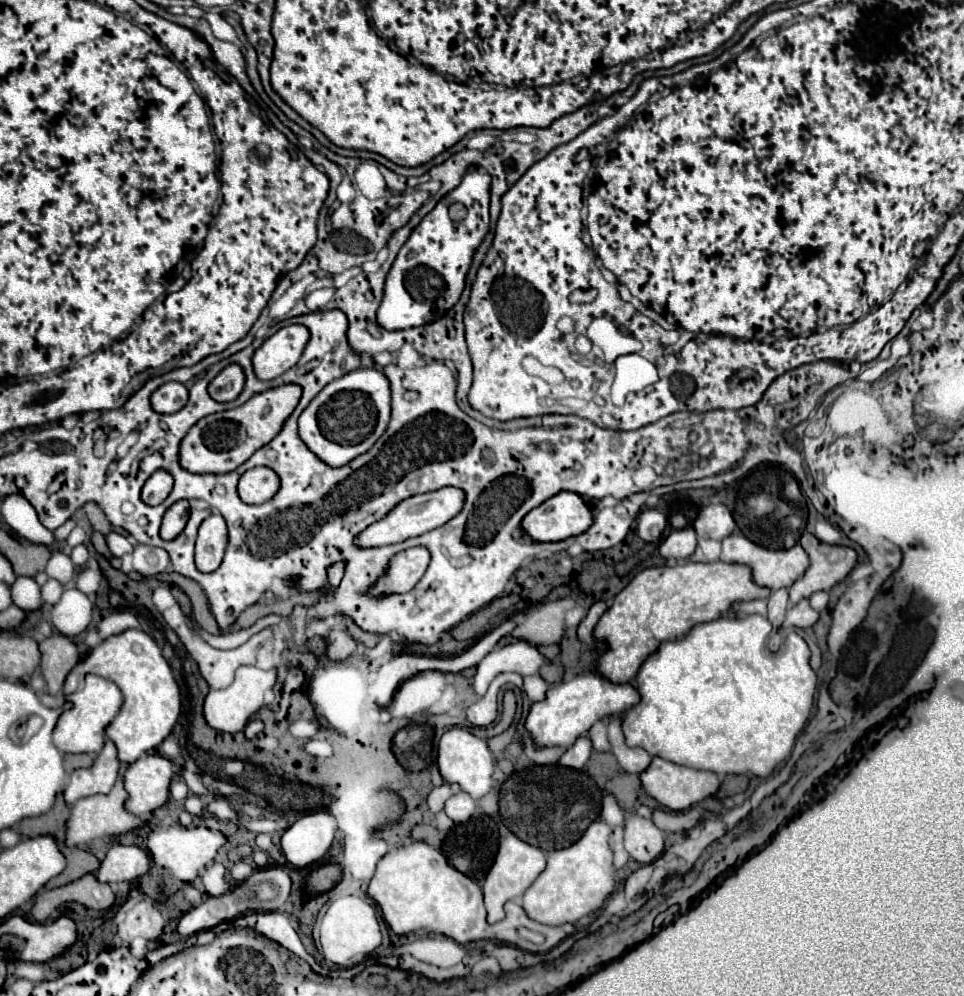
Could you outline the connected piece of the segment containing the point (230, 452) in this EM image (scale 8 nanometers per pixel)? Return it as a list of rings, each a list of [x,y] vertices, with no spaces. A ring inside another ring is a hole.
[[[286,384],[260,392],[234,410],[204,416],[190,428],[190,432],[180,442],[180,452],[178,452],[180,466],[194,474],[226,474],[236,470],[258,448],[268,444],[280,432],[282,424],[296,408],[300,396],[302,396],[300,386]]]

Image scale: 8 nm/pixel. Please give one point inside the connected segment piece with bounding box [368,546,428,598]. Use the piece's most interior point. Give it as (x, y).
(404, 570)

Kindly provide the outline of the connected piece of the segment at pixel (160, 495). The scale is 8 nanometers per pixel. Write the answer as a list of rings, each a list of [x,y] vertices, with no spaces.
[[[156,470],[144,484],[142,488],[142,502],[148,506],[158,506],[160,502],[164,502],[168,498],[168,494],[172,492],[172,476],[168,476],[168,472],[164,470]]]

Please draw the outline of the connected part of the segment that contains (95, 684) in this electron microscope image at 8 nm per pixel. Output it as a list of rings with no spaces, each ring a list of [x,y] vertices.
[[[86,676],[84,686],[68,696],[68,702],[72,704],[64,714],[58,718],[58,724],[54,728],[54,744],[60,752],[86,752],[86,754],[98,754],[104,746],[104,728],[112,722],[116,712],[122,704],[122,692],[106,678],[100,676]]]

